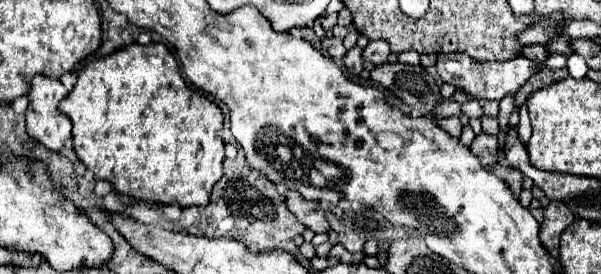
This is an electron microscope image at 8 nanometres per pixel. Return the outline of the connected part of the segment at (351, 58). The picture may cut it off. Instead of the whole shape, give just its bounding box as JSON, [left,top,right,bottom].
[344,47,362,73]

